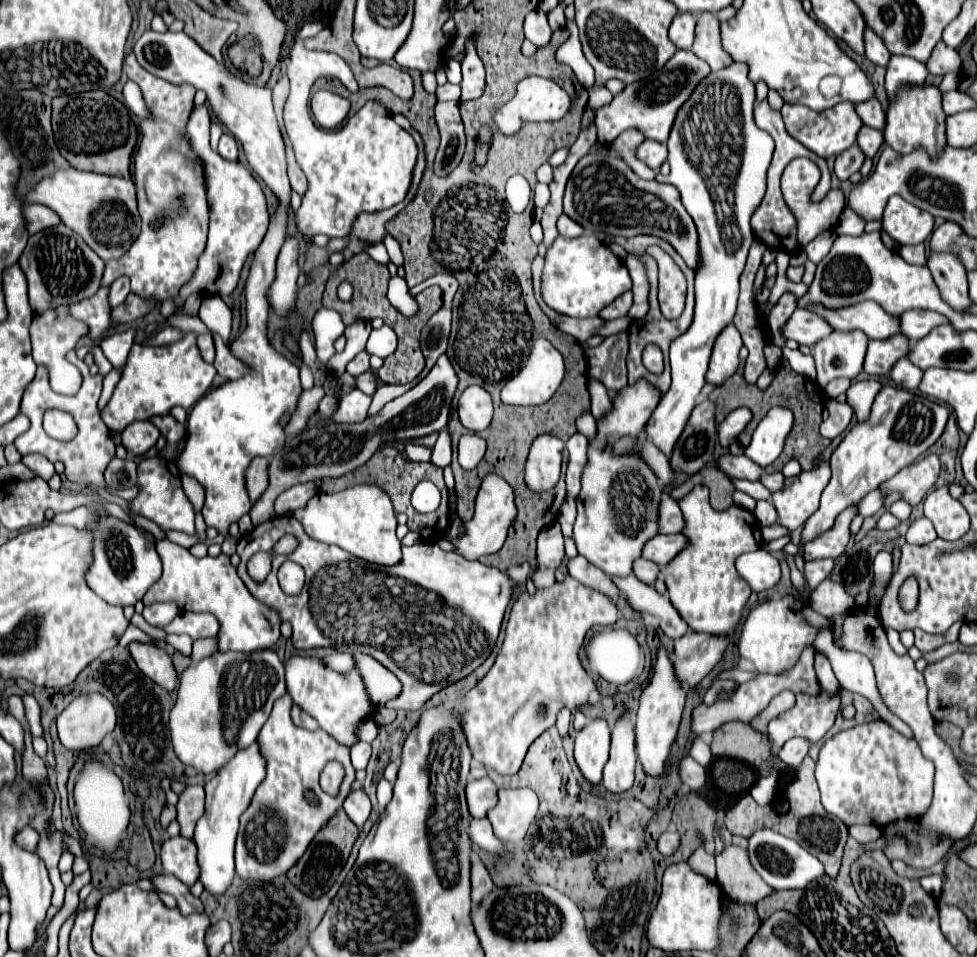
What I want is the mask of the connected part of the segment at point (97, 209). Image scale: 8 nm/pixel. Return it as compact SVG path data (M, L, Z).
M60 169L56 175L42 179L32 191L20 197L22 203L40 203L52 207L60 221L76 231L92 251L104 261L122 257L140 233L140 215L136 209L136 187L132 179L84 173L78 169Z

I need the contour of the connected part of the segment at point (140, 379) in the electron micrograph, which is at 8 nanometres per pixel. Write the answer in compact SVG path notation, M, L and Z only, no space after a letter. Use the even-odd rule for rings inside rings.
M186 333L180 341L164 347L132 347L114 395L102 411L102 419L112 431L120 433L132 421L166 415L176 405L188 411L210 389L214 377L216 369L202 359L196 333Z

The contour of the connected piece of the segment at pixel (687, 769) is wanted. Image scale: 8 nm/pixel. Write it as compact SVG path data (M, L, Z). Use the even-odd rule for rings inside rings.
M682 757L678 761L678 771L680 771L682 783L688 785L692 791L704 789L706 781L708 781L708 771L702 765L698 765L692 757Z

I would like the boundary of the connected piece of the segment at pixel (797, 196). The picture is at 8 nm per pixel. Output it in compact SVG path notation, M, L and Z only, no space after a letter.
M796 158L784 171L782 175L782 195L784 195L784 201L786 205L790 207L790 211L794 213L796 217L796 223L798 223L798 241L800 245L804 247L806 243L810 243L816 235L820 235L822 231L830 231L836 227L836 221L840 217L840 213L844 211L846 207L846 201L844 201L844 193L842 191L830 191L826 195L826 199L814 203L810 201L812 192L819 182L821 173L817 165L806 158Z

